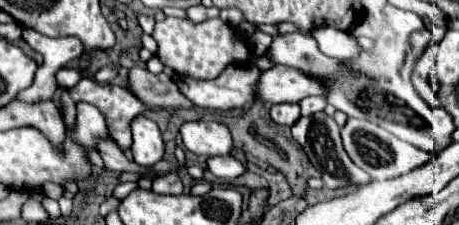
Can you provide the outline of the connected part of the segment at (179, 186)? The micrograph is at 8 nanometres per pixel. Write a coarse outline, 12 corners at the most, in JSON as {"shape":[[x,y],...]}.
{"shape":[[167,173],[153,181],[159,195],[183,195],[177,173]]}

